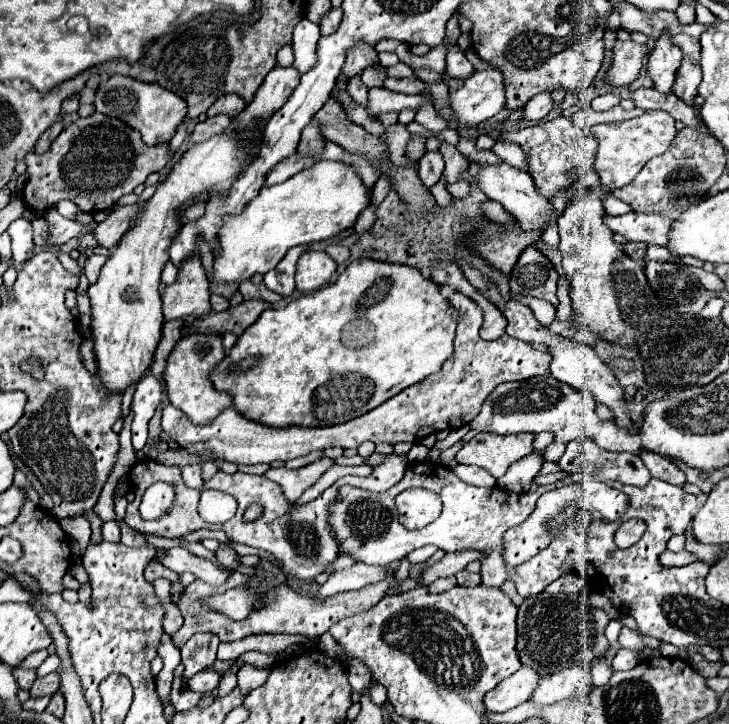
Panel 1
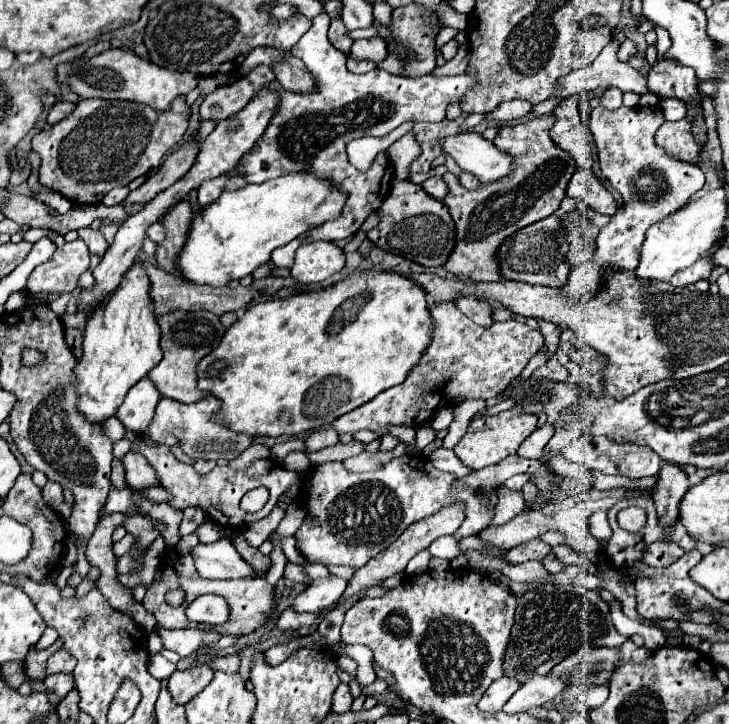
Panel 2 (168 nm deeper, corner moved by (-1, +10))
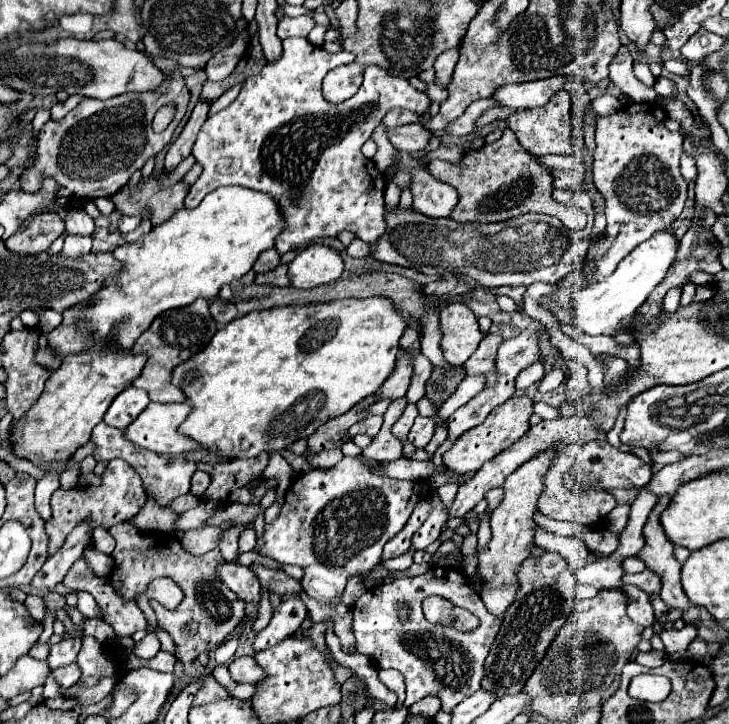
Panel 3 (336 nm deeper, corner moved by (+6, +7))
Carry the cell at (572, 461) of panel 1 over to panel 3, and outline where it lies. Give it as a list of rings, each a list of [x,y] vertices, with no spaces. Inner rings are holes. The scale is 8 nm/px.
[[[599,439],[599,441],[591,441],[591,443],[583,445],[583,451],[577,455],[575,465],[573,465],[573,477],[575,477],[577,485],[581,485],[583,489],[587,489],[587,487],[631,489],[631,487],[643,487],[651,481],[651,467],[645,461],[641,461],[635,453],[619,451],[617,447],[611,447],[609,441]]]

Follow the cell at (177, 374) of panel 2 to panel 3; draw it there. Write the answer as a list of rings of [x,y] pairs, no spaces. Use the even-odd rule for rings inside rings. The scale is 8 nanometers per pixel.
[[[197,299],[195,303],[187,305],[187,307],[177,307],[177,309],[169,309],[165,313],[161,313],[151,327],[141,333],[141,337],[135,341],[133,351],[135,353],[147,353],[149,361],[143,369],[143,373],[133,381],[135,387],[145,389],[151,397],[151,401],[155,403],[183,403],[187,397],[185,393],[181,393],[181,389],[177,389],[171,383],[171,373],[173,369],[187,361],[189,357],[193,357],[195,353],[199,353],[201,349],[207,347],[207,343],[211,341],[211,337],[217,331],[217,323],[213,321],[211,313],[209,313],[209,303],[205,299]]]

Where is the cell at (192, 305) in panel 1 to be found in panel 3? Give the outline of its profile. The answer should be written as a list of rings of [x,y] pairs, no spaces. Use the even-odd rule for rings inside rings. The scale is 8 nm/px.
[[[151,175],[141,187],[121,189],[111,199],[123,215],[149,217],[155,227],[183,207],[187,191],[189,187],[183,185],[181,181],[169,189],[159,189],[157,175]]]

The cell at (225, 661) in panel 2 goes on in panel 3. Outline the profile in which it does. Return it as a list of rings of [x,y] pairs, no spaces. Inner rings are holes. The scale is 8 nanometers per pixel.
[[[237,657],[227,665],[227,669],[233,681],[239,681],[239,683],[257,683],[259,679],[263,679],[263,671],[253,657]]]

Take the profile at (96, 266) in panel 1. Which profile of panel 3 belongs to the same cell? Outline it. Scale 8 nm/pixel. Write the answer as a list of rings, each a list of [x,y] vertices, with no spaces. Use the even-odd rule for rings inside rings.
[[[79,207],[69,209],[67,221],[65,221],[65,231],[69,235],[81,235],[81,237],[91,237],[95,231],[95,223],[89,215],[85,215]]]

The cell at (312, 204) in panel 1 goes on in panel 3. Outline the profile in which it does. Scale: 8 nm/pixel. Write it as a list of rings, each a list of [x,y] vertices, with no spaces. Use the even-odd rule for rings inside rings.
[[[219,187],[209,193],[195,209],[179,209],[169,221],[151,229],[149,235],[139,243],[125,243],[113,251],[113,255],[125,265],[119,277],[111,277],[105,287],[93,295],[93,305],[85,311],[81,329],[93,331],[95,345],[101,345],[111,327],[119,323],[115,333],[115,343],[121,349],[131,349],[137,337],[153,323],[157,315],[169,309],[185,307],[195,299],[213,299],[225,283],[239,281],[247,271],[251,271],[257,257],[263,249],[273,249],[273,241],[285,229],[285,217],[281,217],[281,207],[261,191],[245,189],[245,187]]]

